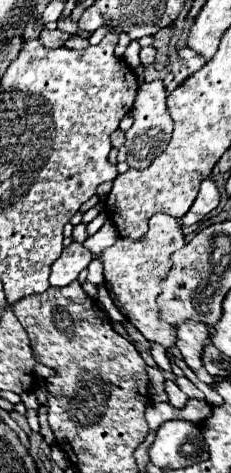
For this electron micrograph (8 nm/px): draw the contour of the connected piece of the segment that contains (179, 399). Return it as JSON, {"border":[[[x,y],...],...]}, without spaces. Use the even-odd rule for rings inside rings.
{"border":[[[166,380],[164,382],[164,390],[168,394],[168,402],[174,406],[174,408],[184,408],[186,402],[188,402],[188,396],[172,382],[172,380]]]}

